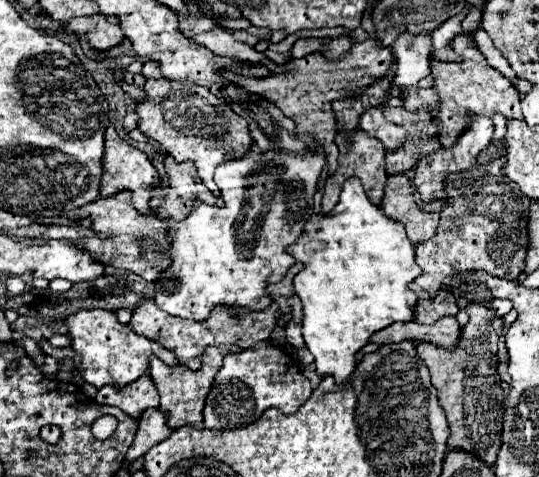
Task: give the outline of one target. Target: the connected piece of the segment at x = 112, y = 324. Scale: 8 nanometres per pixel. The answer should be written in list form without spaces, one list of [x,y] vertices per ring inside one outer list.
[[[80,309],[74,313],[74,317],[66,317],[64,325],[68,327],[68,333],[72,337],[72,349],[78,353],[80,359],[80,375],[86,383],[94,387],[104,385],[126,385],[130,381],[136,381],[140,375],[148,371],[148,357],[156,355],[168,365],[176,365],[178,359],[168,349],[162,349],[158,341],[150,341],[148,337],[142,337],[122,325],[114,313],[106,309]]]

